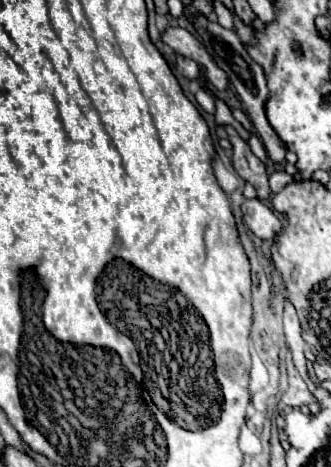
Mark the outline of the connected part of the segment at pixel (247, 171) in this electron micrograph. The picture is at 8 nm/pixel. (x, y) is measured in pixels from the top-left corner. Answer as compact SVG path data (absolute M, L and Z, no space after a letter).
M223 126L221 134L233 144L233 156L231 158L233 158L235 172L245 182L255 186L259 200L267 200L271 196L271 190L269 190L269 184L267 184L267 172L265 172L263 162L251 152L249 144L235 132L235 128Z

